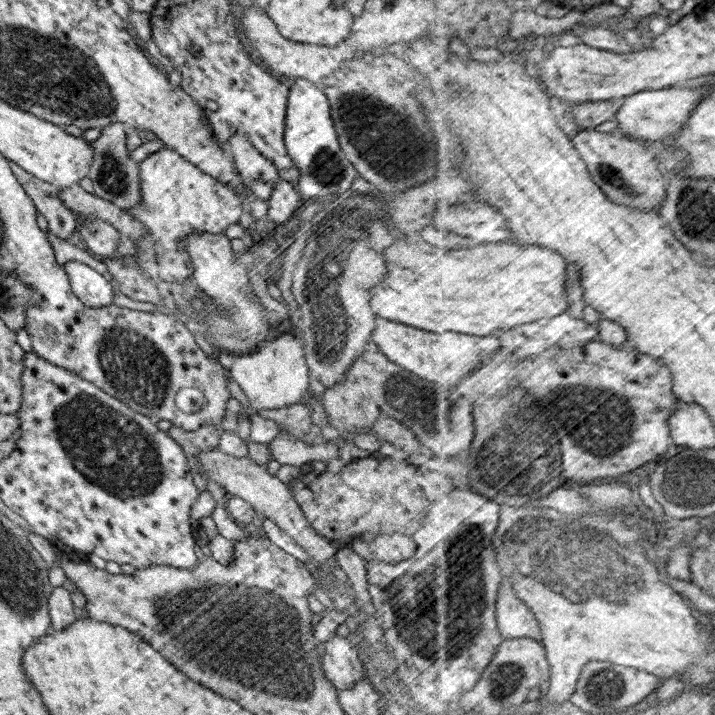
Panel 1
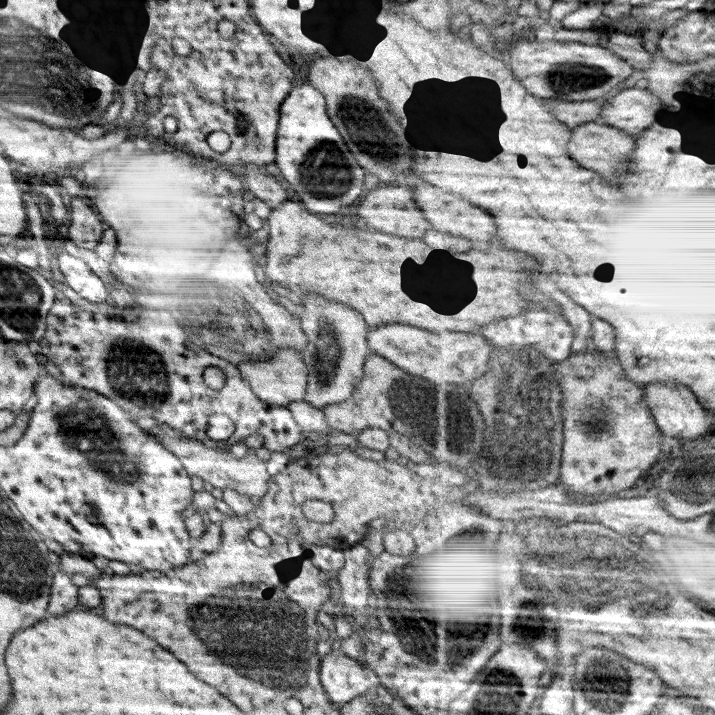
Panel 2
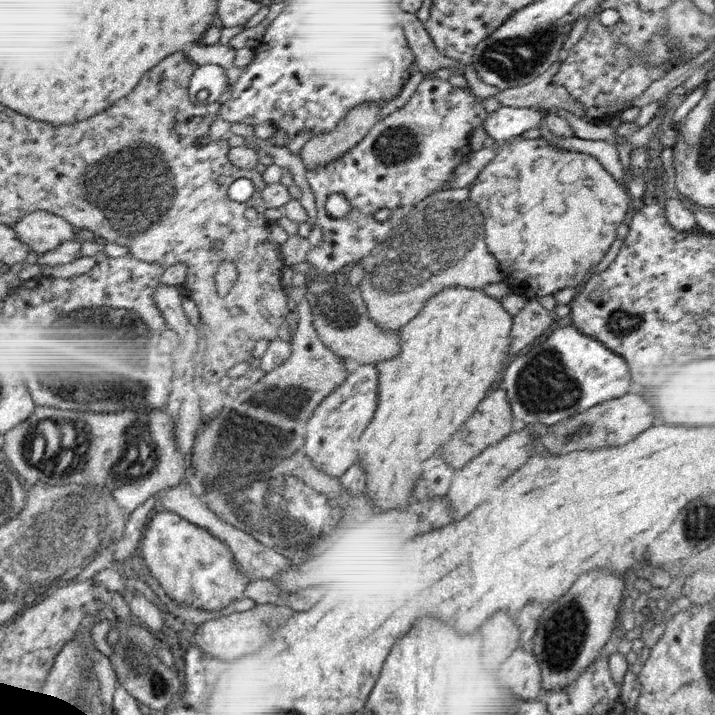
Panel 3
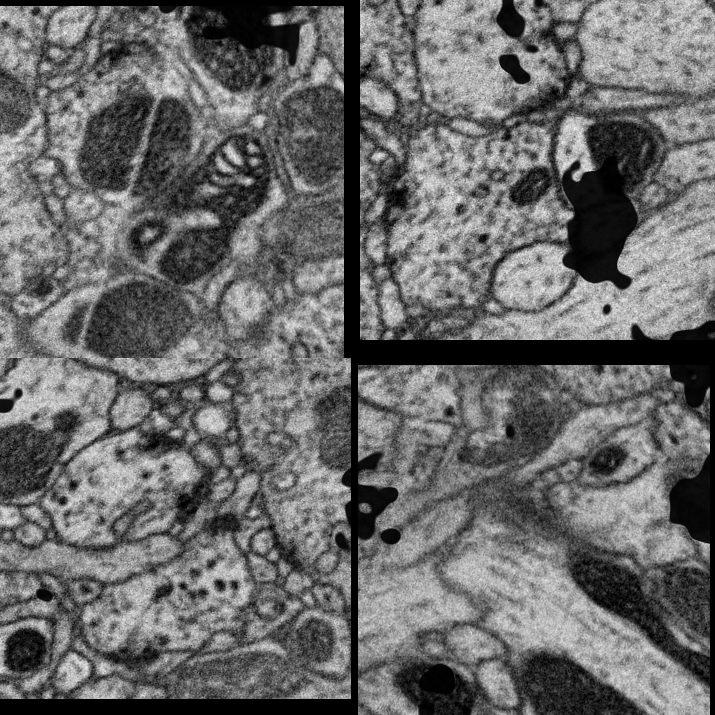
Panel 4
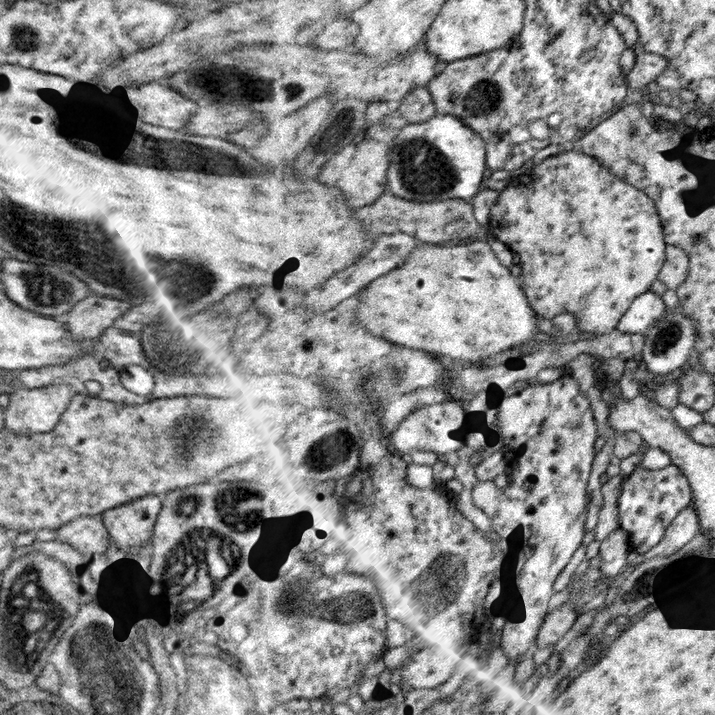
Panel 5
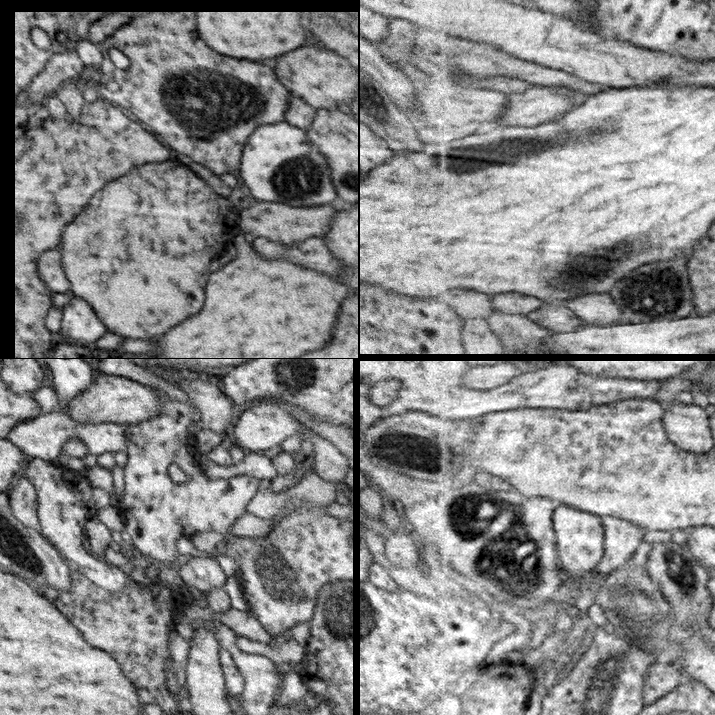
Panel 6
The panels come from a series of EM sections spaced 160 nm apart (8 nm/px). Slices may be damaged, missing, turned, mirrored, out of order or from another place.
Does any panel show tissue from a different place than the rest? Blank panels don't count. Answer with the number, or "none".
none

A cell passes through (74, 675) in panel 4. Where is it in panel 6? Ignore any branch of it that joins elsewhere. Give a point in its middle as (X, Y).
(79, 324)

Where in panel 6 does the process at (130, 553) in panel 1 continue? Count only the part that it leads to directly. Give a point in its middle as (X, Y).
(63, 507)

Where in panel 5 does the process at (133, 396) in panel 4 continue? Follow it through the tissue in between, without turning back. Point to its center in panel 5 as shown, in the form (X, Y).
(685, 527)

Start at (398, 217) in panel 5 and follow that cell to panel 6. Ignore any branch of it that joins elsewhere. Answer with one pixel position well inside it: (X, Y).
(285, 225)

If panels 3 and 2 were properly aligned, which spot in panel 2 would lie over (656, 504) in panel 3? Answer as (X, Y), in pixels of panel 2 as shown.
(403, 28)

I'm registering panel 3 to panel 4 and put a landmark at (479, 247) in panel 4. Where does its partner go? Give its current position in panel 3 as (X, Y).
(711, 321)

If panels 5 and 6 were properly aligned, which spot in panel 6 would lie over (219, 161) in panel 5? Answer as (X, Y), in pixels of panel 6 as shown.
(503, 151)

